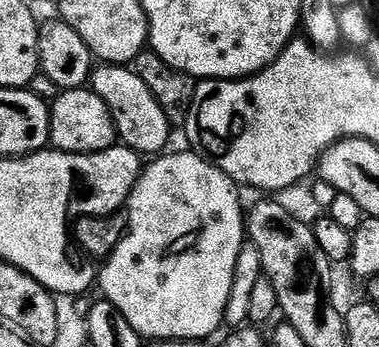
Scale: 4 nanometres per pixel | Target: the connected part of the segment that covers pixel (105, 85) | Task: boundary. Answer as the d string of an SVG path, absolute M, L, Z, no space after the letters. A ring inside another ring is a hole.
M99 64L92 74L92 88L104 99L118 129L121 144L139 155L158 155L167 148L172 126L166 112L156 103L156 95L148 91L148 83L136 75L133 68L124 65Z

